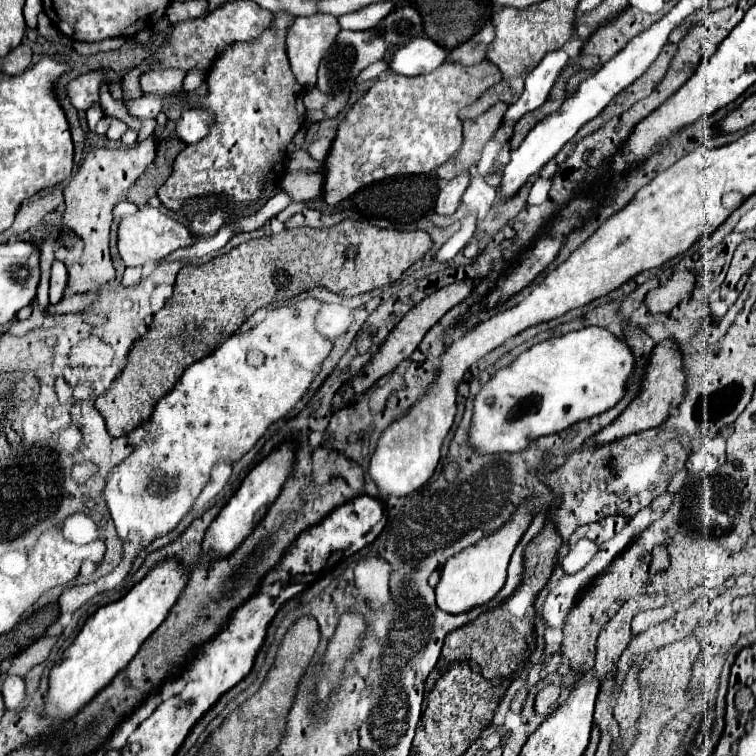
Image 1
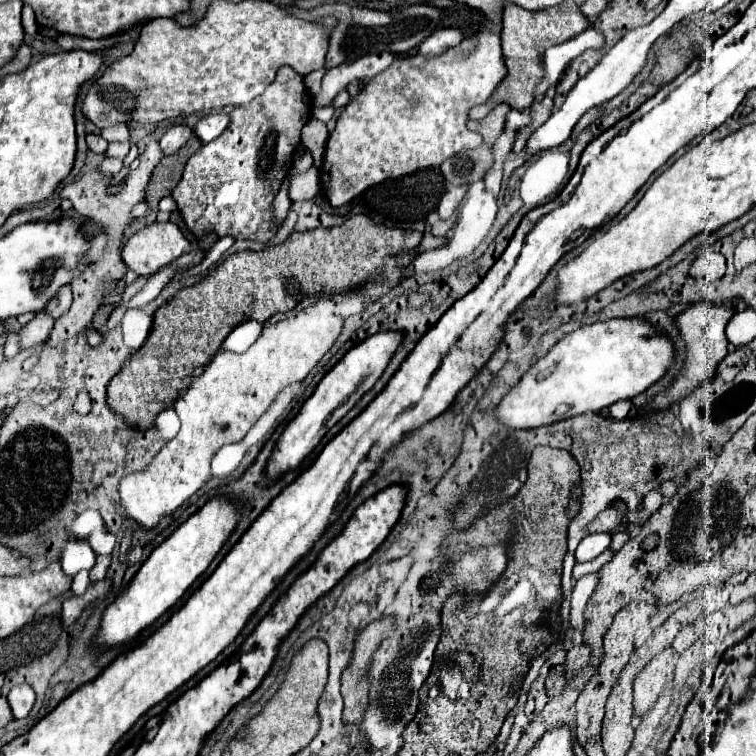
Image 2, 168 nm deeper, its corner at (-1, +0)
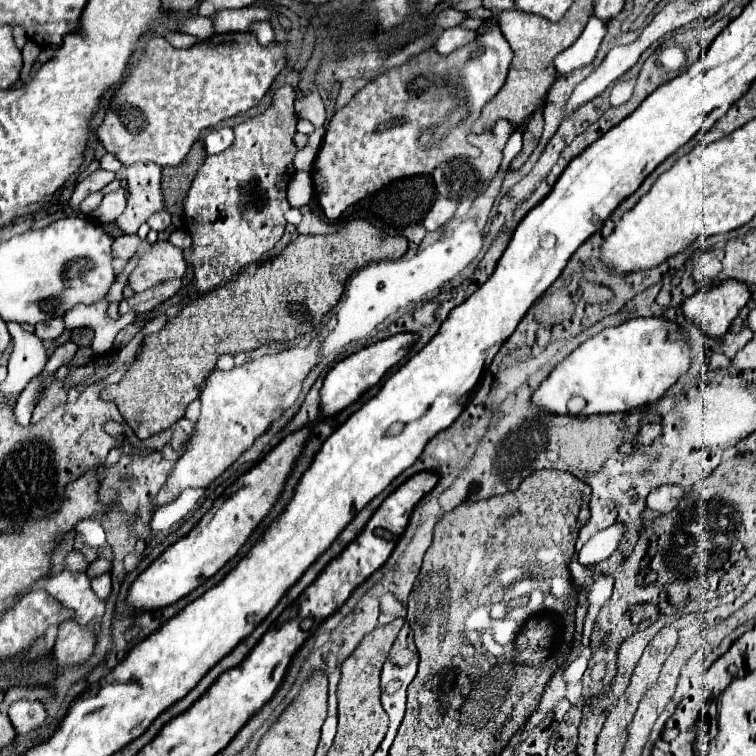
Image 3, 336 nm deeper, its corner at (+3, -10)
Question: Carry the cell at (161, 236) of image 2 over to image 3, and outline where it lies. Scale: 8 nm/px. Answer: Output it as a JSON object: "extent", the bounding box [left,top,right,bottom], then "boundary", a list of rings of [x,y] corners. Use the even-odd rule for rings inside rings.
{"extent":[129,242,187,292],"boundary":[[[157,242],[143,254],[139,266],[129,274],[129,286],[133,292],[145,292],[167,280],[181,280],[187,270],[183,250],[171,242]]]}

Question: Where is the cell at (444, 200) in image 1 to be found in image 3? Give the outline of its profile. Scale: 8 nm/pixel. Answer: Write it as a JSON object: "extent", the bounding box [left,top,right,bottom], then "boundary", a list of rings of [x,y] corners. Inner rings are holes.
{"extent":[423,198,457,230],"boundary":[[[447,198],[437,200],[437,202],[431,206],[431,210],[427,212],[425,220],[423,220],[425,230],[437,230],[437,228],[441,228],[443,224],[447,224],[447,222],[453,218],[455,210],[457,210],[457,202],[447,200]]]}

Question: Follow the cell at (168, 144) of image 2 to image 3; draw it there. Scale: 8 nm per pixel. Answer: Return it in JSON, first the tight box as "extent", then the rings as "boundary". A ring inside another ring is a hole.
{"extent":[97,32,285,166],"boundary":[[[243,32],[243,42],[207,40],[191,48],[173,48],[157,36],[149,40],[145,56],[113,96],[97,136],[123,166],[137,162],[179,166],[201,130],[257,106],[283,66],[285,48],[261,46],[251,32]]]}

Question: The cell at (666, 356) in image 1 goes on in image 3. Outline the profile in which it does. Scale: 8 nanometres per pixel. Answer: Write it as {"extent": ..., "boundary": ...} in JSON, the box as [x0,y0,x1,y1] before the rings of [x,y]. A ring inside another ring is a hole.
{"extent":[683,278,749,336],"boundary":[[[727,278],[717,286],[707,286],[683,302],[683,314],[699,324],[709,336],[723,336],[739,310],[749,302],[749,284]]]}

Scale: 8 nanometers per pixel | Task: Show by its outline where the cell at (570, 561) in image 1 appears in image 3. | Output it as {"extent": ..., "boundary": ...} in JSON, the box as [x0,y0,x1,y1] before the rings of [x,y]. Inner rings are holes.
{"extent":[579,522,627,564],"boundary":[[[617,522],[605,530],[601,530],[599,534],[595,534],[579,552],[579,562],[581,564],[597,564],[607,560],[619,546],[619,540],[623,538],[627,526]]]}

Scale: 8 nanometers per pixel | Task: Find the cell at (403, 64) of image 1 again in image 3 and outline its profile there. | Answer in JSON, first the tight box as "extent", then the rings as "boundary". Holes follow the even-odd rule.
{"extent":[435,26,477,54],"boundary":[[[453,26],[443,30],[439,40],[435,42],[435,48],[439,54],[451,54],[453,50],[469,44],[471,40],[477,38],[477,30],[467,30],[463,26]]]}

